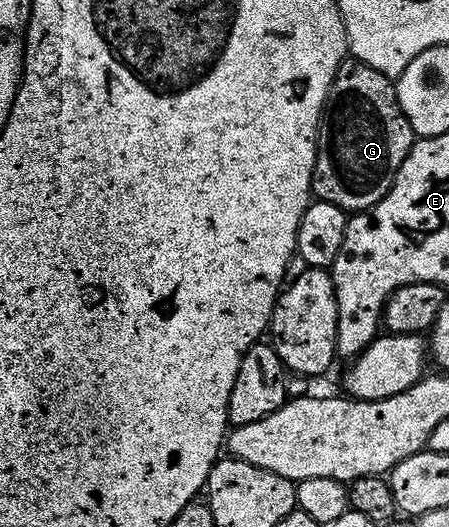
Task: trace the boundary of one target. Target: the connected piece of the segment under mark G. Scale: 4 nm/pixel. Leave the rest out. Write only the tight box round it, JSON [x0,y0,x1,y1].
[312,56,416,212]

